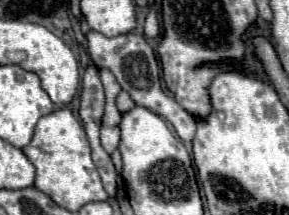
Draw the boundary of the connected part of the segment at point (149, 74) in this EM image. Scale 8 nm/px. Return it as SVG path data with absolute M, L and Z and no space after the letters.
M87 33L87 51L93 59L93 63L97 67L105 67L109 69L117 83L121 85L121 89L125 89L131 99L135 101L135 105L141 105L157 115L161 115L165 121L169 121L175 129L175 133L181 137L181 141L191 141L195 135L195 119L191 113L187 113L177 101L175 97L171 97L171 93L163 91L161 87L161 73L159 73L159 65L155 59L155 53L151 49L151 45L145 41L143 35L137 33L127 33L127 35L119 35L119 37L103 37L101 33Z

